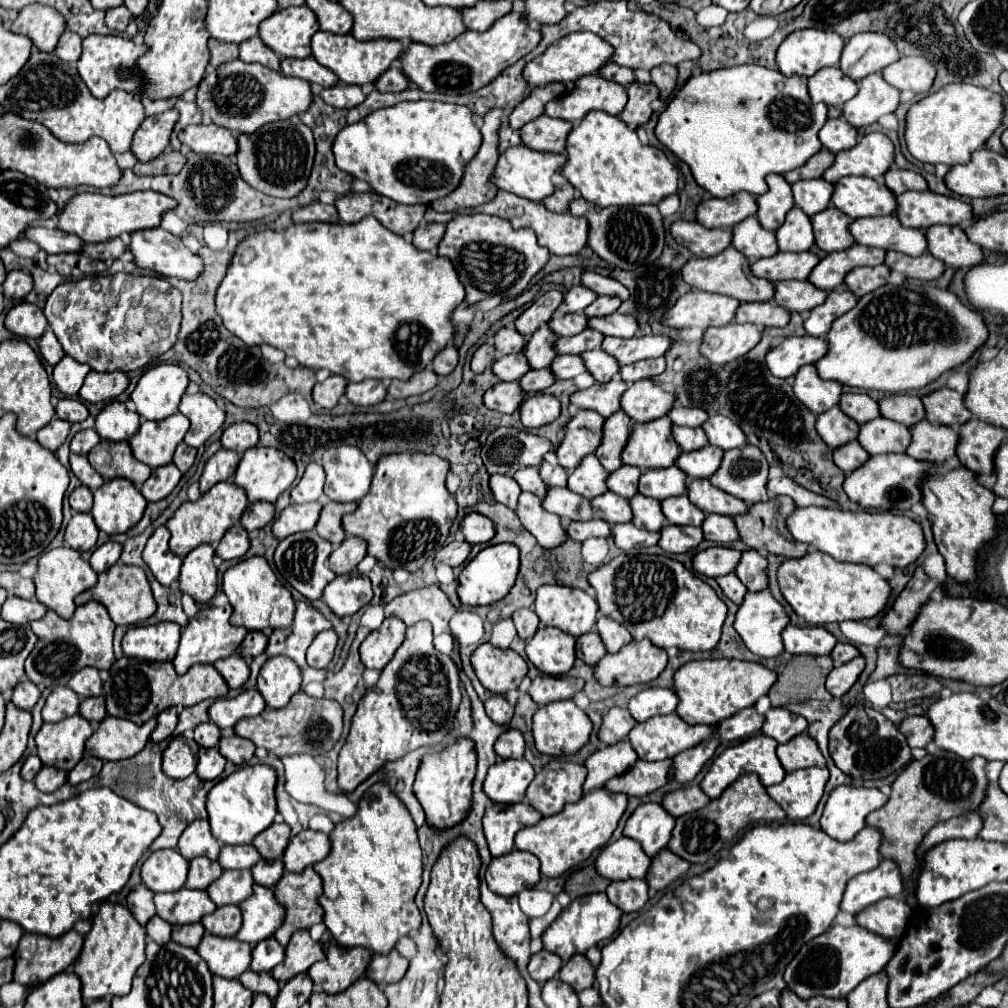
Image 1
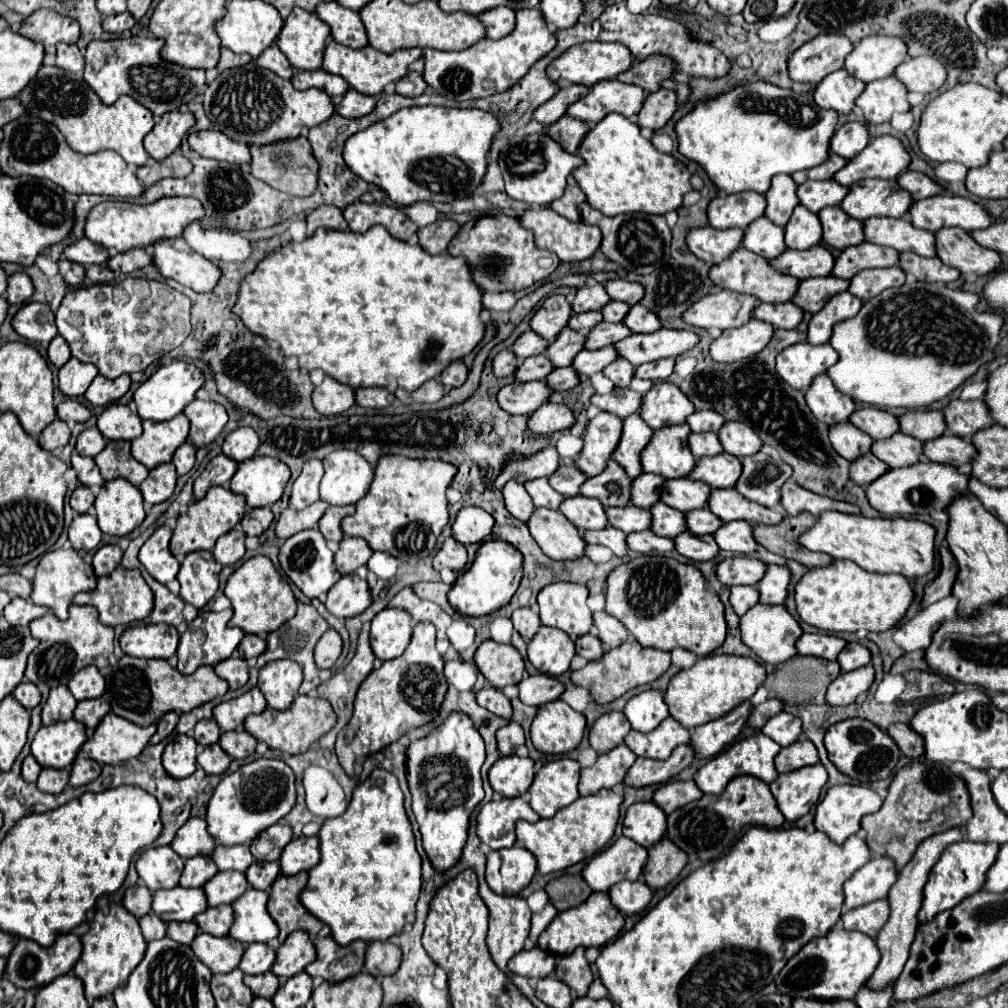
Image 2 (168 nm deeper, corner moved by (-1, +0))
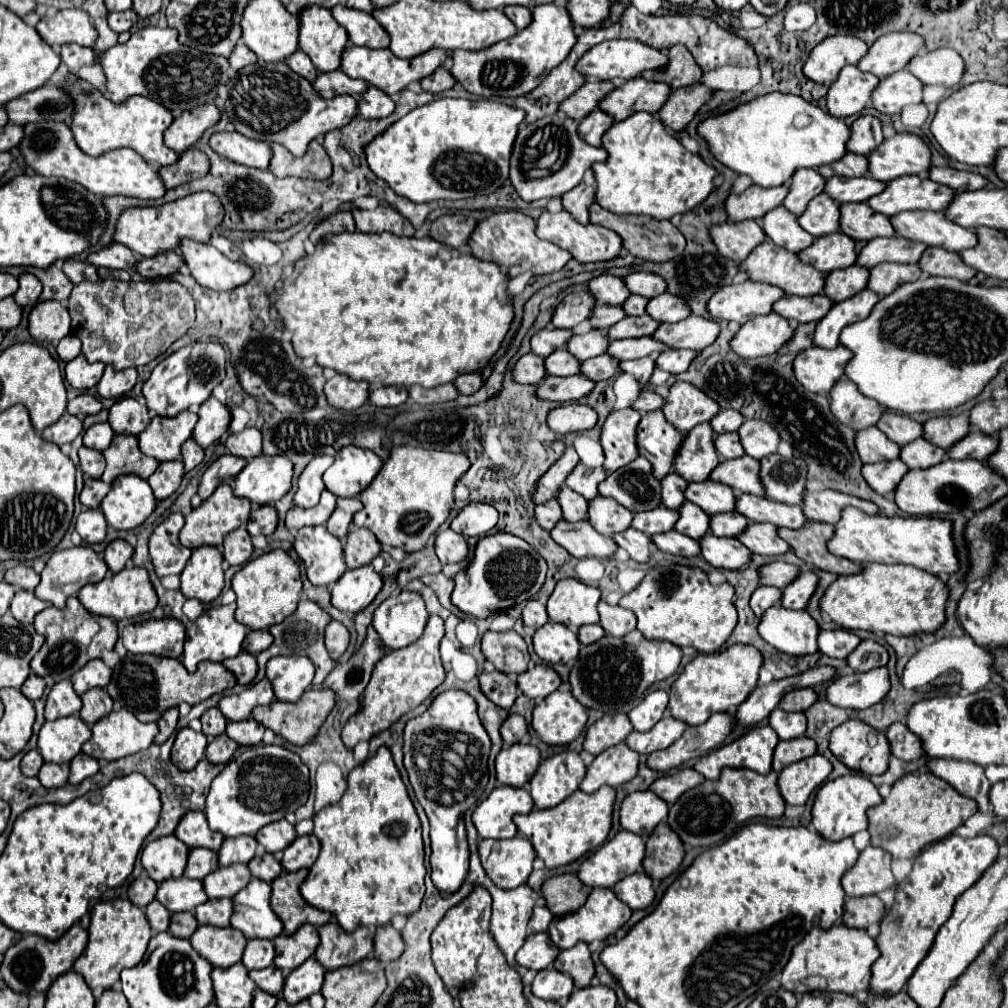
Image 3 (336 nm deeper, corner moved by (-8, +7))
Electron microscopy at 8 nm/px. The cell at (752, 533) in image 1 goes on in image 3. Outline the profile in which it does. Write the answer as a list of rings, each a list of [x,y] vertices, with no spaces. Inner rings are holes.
[[[807,522],[803,530],[787,530],[779,528],[779,536],[791,546],[795,556],[813,564],[819,570],[833,574],[859,574],[861,564],[855,564],[847,558],[839,558],[827,550],[827,542],[835,534],[835,526],[827,526],[823,522]]]

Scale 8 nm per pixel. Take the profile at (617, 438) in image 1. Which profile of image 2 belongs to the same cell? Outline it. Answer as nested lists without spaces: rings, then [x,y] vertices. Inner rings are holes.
[[[638,413],[624,419],[622,437],[620,437],[618,447],[612,451],[612,459],[624,467],[624,471],[630,479],[638,477],[638,473],[642,473],[640,451],[644,449],[644,445],[648,445],[650,437],[652,437],[652,429],[642,421],[642,417]]]

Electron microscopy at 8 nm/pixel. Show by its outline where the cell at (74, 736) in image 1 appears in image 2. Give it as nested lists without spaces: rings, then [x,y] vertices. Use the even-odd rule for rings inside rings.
[[[76,719],[40,727],[32,741],[32,755],[42,767],[68,769],[86,739],[86,727]]]

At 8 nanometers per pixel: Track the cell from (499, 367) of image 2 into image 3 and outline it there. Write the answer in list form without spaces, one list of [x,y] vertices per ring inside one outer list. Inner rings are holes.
[[[525,354],[515,370],[513,370],[513,378],[517,382],[523,382],[523,384],[541,384],[543,378],[547,376],[547,370],[545,370],[545,360],[535,356],[535,354]]]

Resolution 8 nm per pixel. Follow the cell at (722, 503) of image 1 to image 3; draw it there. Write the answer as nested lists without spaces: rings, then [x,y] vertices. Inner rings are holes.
[[[739,494],[737,512],[747,516],[751,522],[771,522],[777,528],[799,530],[805,524],[805,514],[801,506],[771,502],[767,498],[755,498],[751,494]]]

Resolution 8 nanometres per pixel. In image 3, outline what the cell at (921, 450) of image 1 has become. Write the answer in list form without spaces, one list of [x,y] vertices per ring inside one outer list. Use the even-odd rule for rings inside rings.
[[[969,432],[961,442],[949,448],[949,456],[953,460],[961,458],[973,458],[979,462],[987,462],[987,458],[997,450],[999,446],[999,436],[989,436],[989,434],[977,434]]]

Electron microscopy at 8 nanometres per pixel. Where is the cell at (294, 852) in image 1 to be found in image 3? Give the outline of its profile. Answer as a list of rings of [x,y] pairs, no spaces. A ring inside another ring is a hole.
[[[313,834],[309,836],[301,836],[295,838],[285,850],[283,850],[283,858],[281,858],[281,866],[287,872],[299,870],[299,868],[309,868],[315,858],[319,854],[319,842]]]

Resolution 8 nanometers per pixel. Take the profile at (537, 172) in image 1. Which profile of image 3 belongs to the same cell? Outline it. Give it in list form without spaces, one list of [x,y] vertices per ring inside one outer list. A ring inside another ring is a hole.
[[[559,110],[557,114],[545,116],[519,130],[511,156],[511,182],[523,200],[531,202],[541,198],[557,198],[573,190],[595,162],[605,160],[607,150],[583,142],[577,134],[577,122]]]

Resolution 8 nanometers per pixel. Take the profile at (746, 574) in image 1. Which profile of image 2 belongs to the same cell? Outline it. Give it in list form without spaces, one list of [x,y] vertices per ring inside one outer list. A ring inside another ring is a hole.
[[[766,565],[764,577],[756,583],[756,591],[760,593],[762,603],[784,603],[786,587],[790,581],[788,567],[782,565]]]

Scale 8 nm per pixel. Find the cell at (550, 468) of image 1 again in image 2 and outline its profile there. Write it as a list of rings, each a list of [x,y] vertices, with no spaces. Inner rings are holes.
[[[560,460],[558,469],[550,477],[550,485],[564,497],[574,497],[580,493],[580,485],[584,483],[584,479],[586,479],[584,473],[580,473],[573,465],[567,465]]]

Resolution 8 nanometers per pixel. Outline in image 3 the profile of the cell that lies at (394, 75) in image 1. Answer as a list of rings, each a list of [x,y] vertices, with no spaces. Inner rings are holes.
[[[439,68],[435,74],[431,74],[431,78],[423,78],[421,82],[423,90],[425,92],[443,92],[443,90],[449,90],[455,86],[455,78],[451,76],[451,72],[447,68]]]

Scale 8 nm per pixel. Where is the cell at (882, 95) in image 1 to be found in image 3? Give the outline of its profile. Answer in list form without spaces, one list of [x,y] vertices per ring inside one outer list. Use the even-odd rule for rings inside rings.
[[[899,70],[879,82],[871,104],[881,114],[899,114],[909,104],[919,104],[923,94],[923,82],[909,70]]]

